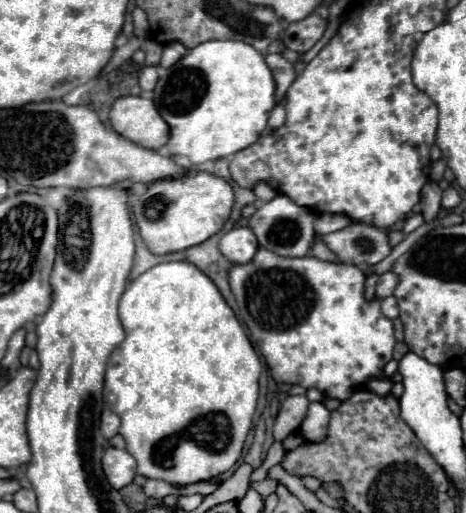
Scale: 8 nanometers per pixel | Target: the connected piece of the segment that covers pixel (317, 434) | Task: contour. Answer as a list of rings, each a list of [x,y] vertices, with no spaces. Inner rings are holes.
[[[310,403],[308,415],[300,425],[304,439],[310,443],[324,441],[328,431],[328,421],[330,421],[330,411],[324,407],[324,403]]]

